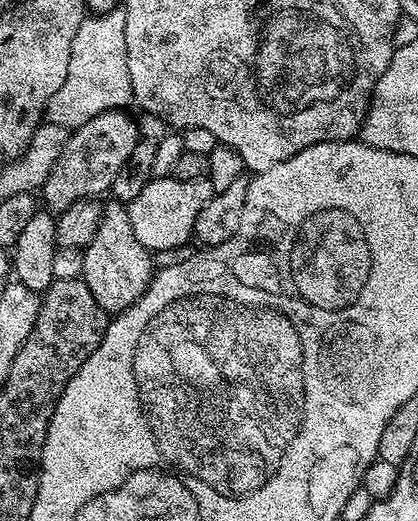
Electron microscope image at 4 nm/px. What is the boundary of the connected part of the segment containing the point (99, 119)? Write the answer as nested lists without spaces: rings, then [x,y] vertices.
[[[127,109],[107,110],[86,120],[86,124],[75,127],[69,133],[66,148],[62,148],[62,156],[58,156],[58,164],[50,168],[50,176],[46,176],[46,184],[42,188],[42,202],[49,211],[59,212],[70,208],[70,204],[78,204],[80,198],[96,198],[101,196],[100,194],[107,195],[111,191],[114,176],[118,176],[122,164],[126,164],[130,152],[134,152],[134,148],[140,143],[142,137],[142,131],[136,127],[135,120],[128,113]]]

